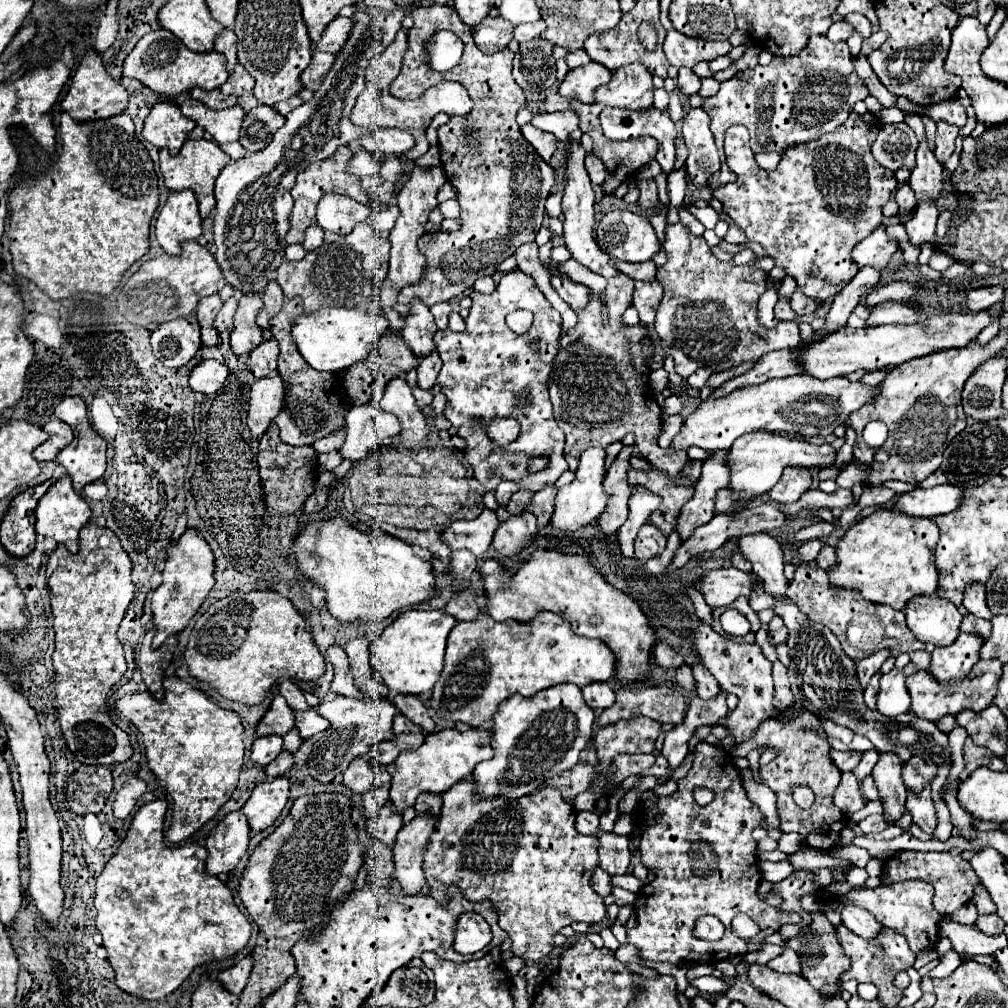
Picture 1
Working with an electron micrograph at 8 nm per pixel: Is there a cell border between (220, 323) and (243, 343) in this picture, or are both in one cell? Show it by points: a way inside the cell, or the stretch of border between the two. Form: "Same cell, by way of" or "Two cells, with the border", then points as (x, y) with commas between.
Two cells, with the border (230, 331), (234, 328), (234, 315), (238, 308), (237, 296)

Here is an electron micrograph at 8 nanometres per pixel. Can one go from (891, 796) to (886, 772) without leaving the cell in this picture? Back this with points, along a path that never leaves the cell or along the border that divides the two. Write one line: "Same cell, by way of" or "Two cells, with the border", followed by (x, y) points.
Same cell, by way of (885, 784)

